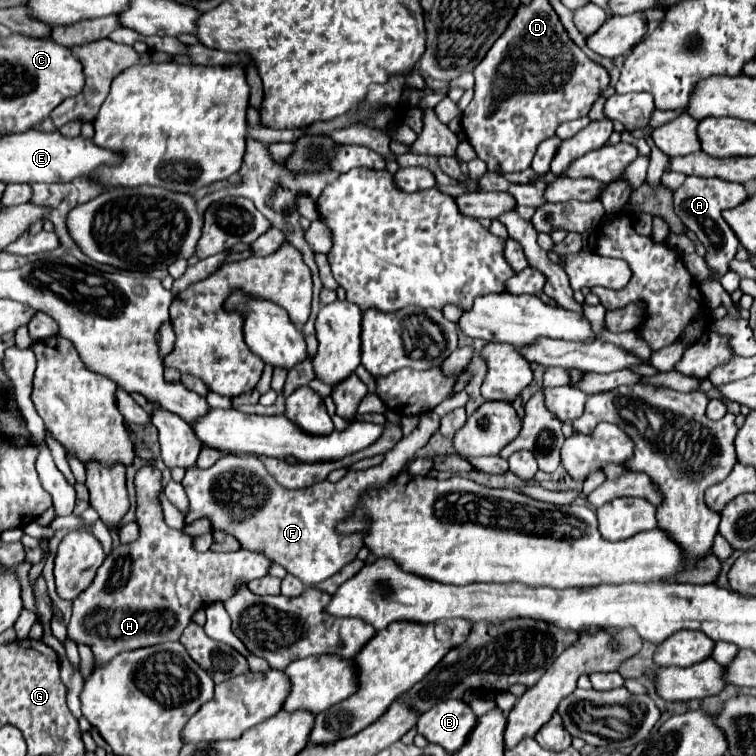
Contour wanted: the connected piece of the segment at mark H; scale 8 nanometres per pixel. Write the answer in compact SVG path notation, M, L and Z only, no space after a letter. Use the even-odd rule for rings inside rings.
M146 464L136 472L134 486L140 536L106 556L92 586L74 600L72 620L67 625L67 638L90 646L96 662L110 662L120 652L178 640L198 608L228 600L238 580L250 582L268 574L270 560L262 554L244 548L238 552L198 552L192 546L194 538L190 534L168 528L160 506L160 494L164 490L162 472L154 464ZM180 576L188 580L188 602L182 602L176 592Z

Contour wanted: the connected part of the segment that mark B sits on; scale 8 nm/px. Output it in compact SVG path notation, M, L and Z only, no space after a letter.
M444 700L432 706L432 710L420 714L418 732L428 738L428 742L442 744L450 754L460 750L468 740L468 734L476 726L478 716L472 712L470 704L464 700Z

